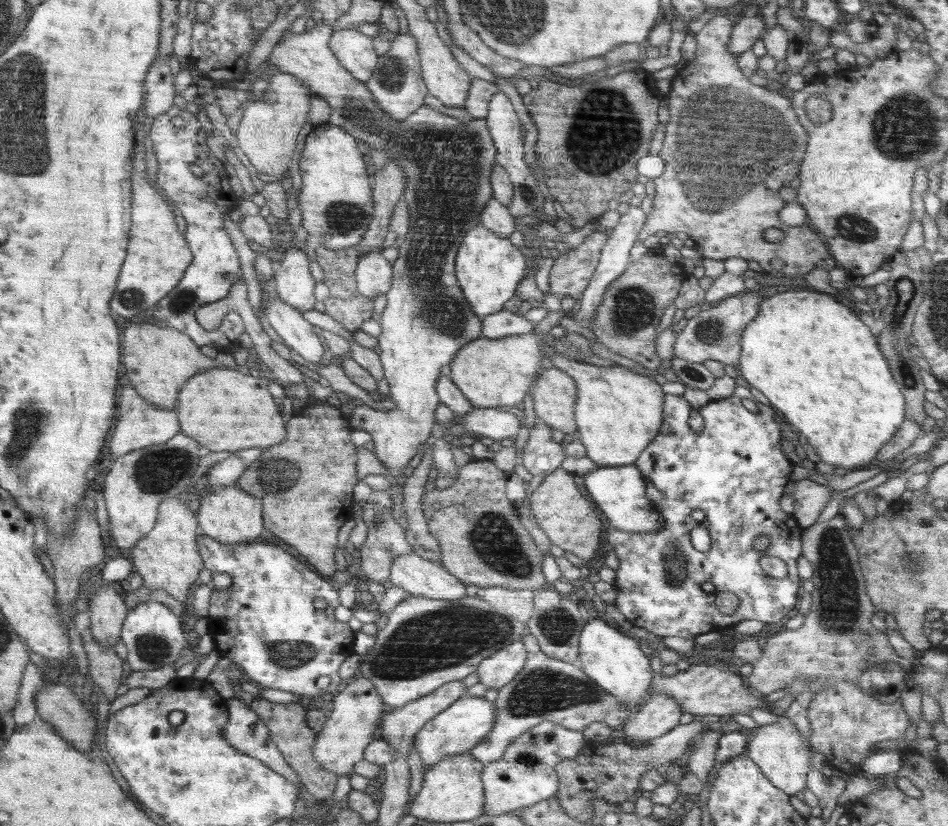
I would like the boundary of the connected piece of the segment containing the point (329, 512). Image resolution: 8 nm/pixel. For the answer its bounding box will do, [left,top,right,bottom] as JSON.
[236,400,361,577]

